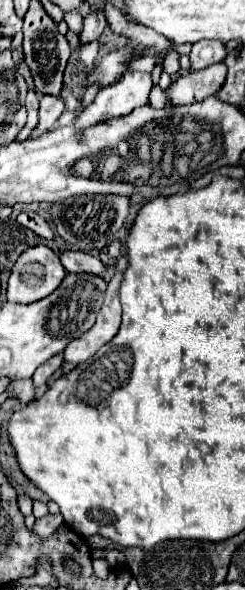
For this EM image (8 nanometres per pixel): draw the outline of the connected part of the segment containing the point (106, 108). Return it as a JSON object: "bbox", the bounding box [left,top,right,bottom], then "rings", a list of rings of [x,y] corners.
{"bbox":[75,72,151,130],"rings":[[[127,72],[119,84],[113,84],[113,88],[103,88],[103,92],[99,92],[95,100],[77,116],[75,130],[85,130],[93,124],[131,114],[133,108],[149,102],[151,88],[151,74]]]}

